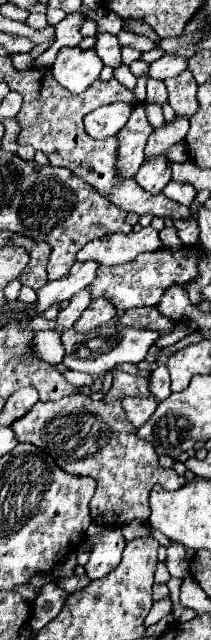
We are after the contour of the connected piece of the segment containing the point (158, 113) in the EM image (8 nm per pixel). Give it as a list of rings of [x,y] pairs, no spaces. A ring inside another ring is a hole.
[[[146,104],[146,108],[148,108],[148,120],[150,120],[152,128],[154,128],[154,130],[162,128],[162,126],[164,126],[164,116],[162,116],[162,108],[158,108],[158,106],[154,106],[154,104]]]

